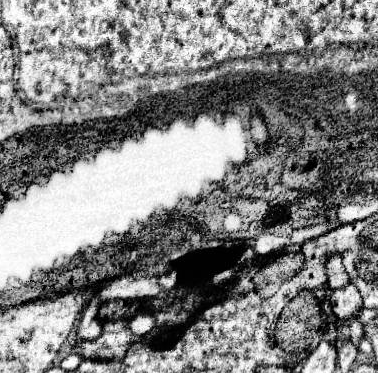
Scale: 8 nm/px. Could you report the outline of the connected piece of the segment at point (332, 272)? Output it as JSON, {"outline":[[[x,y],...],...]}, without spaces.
{"outline":[[[333,254],[327,258],[327,264],[325,264],[325,274],[327,274],[327,284],[331,290],[335,288],[341,288],[345,286],[345,282],[349,282],[349,276],[341,264],[341,256],[339,254]]]}

